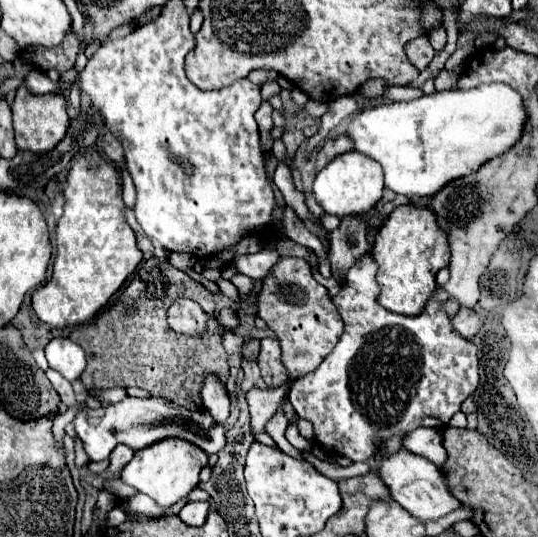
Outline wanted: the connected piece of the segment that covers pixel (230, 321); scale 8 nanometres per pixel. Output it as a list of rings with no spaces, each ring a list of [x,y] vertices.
[[[221,309],[217,315],[213,315],[215,319],[217,319],[217,323],[219,325],[223,325],[223,327],[237,327],[237,317],[235,317],[235,313],[231,311],[231,309]]]

